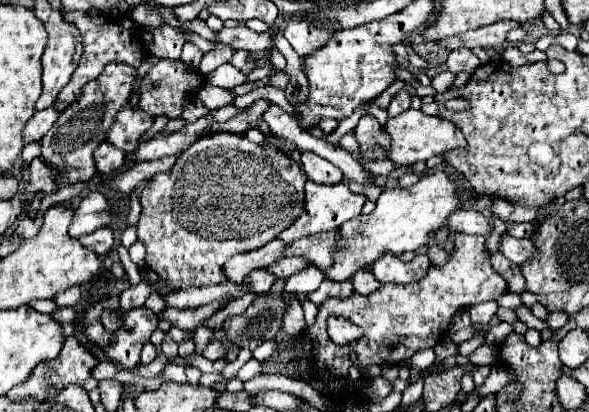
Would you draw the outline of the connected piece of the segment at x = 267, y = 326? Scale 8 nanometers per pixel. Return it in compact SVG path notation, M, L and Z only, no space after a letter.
M256 296L254 302L248 306L248 310L244 314L238 316L228 316L222 324L222 328L216 328L216 334L212 336L210 344L204 348L202 356L210 362L226 358L228 350L224 350L224 342L228 344L236 344L238 348L250 348L254 350L256 344L264 342L264 340L272 340L274 334L280 330L282 326L282 316L284 316L284 302L272 302L272 296Z

